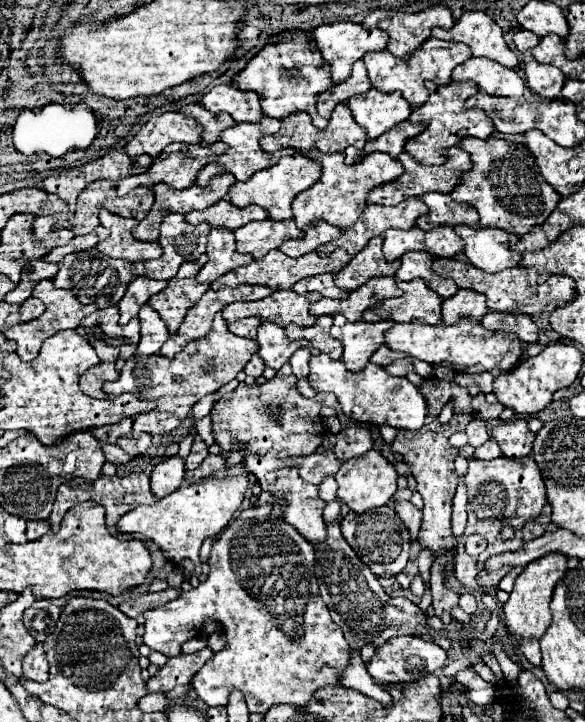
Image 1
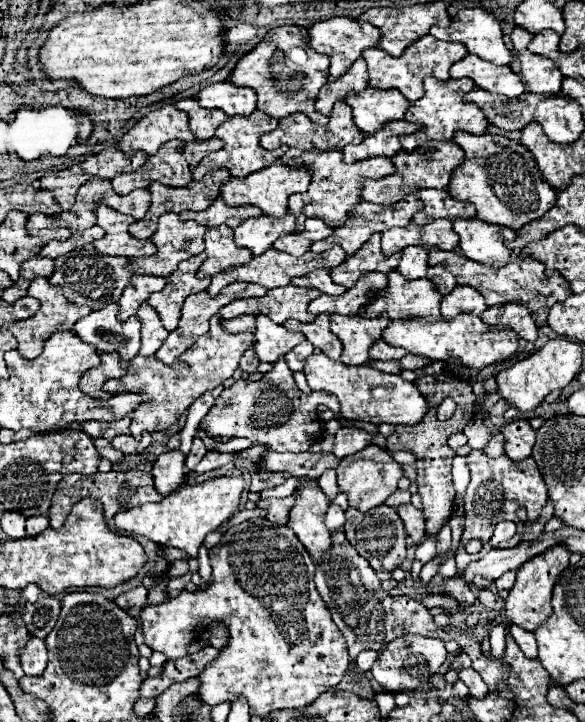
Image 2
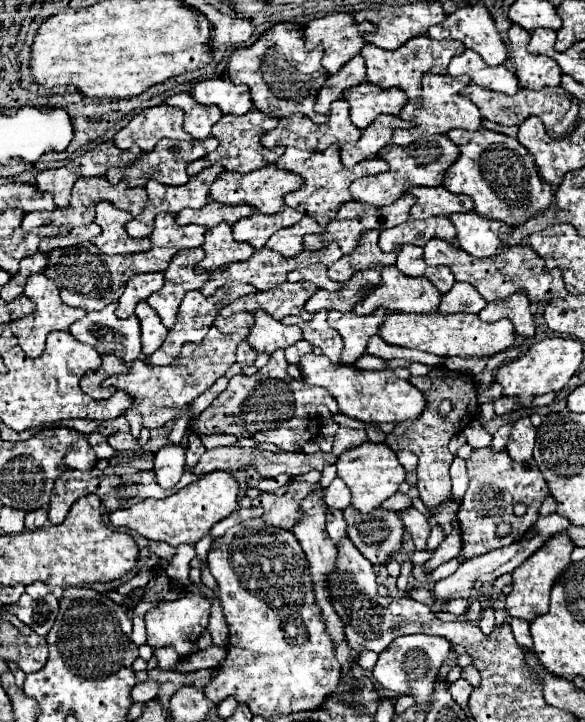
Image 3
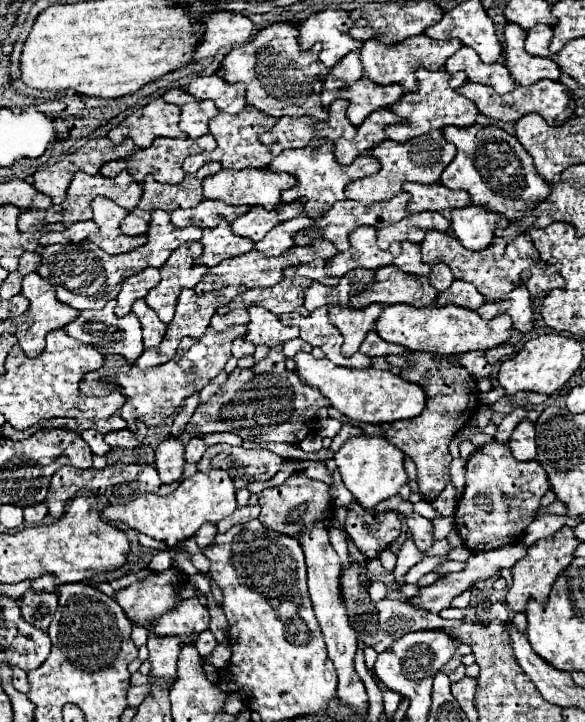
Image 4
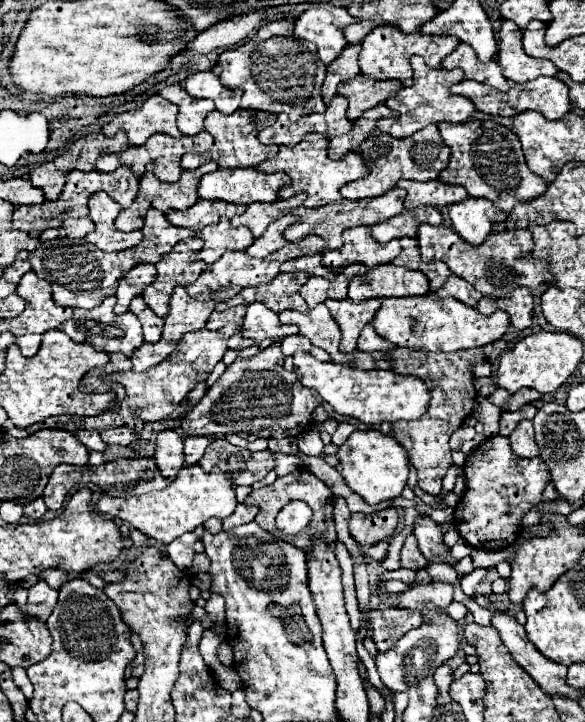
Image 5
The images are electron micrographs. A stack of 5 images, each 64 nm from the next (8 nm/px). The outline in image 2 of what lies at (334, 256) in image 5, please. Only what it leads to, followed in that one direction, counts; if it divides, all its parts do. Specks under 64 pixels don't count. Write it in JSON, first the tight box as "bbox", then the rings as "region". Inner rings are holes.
{"bbox":[330,234,400,288],"region":[[[372,234],[372,238],[352,256],[348,256],[342,264],[338,264],[336,268],[330,270],[332,282],[342,284],[344,288],[350,288],[352,284],[356,284],[356,280],[360,278],[360,274],[364,272],[390,272],[398,266],[400,256],[384,256],[380,250],[380,234]]]}

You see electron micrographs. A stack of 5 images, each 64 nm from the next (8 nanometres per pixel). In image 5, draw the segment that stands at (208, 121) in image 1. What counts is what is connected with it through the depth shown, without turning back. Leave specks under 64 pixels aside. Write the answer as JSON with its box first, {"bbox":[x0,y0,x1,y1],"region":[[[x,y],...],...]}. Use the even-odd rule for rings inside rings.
{"bbox":[158,84,214,136],"region":[[[168,84],[158,94],[178,106],[178,130],[182,134],[194,136],[204,130],[202,122],[204,122],[206,114],[210,114],[214,110],[212,100],[194,98],[180,84]]]}

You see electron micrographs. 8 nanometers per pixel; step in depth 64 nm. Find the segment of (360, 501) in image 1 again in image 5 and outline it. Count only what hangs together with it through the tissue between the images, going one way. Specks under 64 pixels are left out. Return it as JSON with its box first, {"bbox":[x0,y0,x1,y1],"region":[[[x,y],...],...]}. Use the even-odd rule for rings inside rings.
{"bbox":[338,430,408,504],"region":[[[356,430],[350,434],[346,444],[340,446],[338,458],[342,464],[342,476],[346,484],[360,494],[368,504],[378,504],[382,500],[390,500],[402,494],[406,488],[406,478],[408,478],[408,454],[406,448],[400,446],[392,436],[382,434],[380,430]]]}

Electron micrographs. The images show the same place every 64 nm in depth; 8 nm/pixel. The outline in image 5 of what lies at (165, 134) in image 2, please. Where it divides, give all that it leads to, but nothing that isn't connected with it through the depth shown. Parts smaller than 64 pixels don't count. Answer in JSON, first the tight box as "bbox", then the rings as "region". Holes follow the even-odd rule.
{"bbox":[102,96,182,146],"region":[[[150,96],[140,108],[120,112],[112,122],[102,126],[104,136],[114,136],[114,132],[124,130],[128,134],[130,144],[140,146],[148,140],[148,136],[156,132],[164,132],[170,136],[182,136],[176,126],[176,104],[164,100],[162,96]]]}

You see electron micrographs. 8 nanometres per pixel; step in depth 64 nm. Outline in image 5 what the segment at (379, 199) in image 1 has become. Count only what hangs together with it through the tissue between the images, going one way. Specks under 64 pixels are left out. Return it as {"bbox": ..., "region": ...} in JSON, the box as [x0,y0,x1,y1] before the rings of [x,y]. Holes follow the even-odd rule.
{"bbox":[340,124,450,200],"region":[[[430,124],[418,132],[414,132],[408,138],[394,138],[390,134],[384,134],[380,130],[376,130],[372,136],[368,136],[358,148],[356,154],[360,154],[364,158],[364,164],[368,166],[368,174],[356,182],[348,182],[340,188],[340,196],[344,200],[358,200],[358,198],[372,198],[372,196],[380,196],[386,190],[394,188],[396,182],[400,178],[408,178],[408,180],[436,180],[440,170],[444,170],[444,166],[448,164],[448,156],[450,156],[450,148],[446,148],[446,144],[440,138],[438,126]]]}

